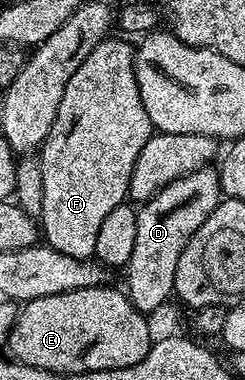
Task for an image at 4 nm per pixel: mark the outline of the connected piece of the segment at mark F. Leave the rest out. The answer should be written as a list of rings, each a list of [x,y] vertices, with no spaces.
[[[107,38],[100,41],[84,62],[80,63],[79,69],[64,87],[59,112],[40,147],[44,174],[40,232],[49,247],[60,250],[60,254],[68,254],[68,258],[89,260],[94,256],[100,225],[111,210],[116,210],[116,206],[127,199],[136,158],[140,150],[144,150],[144,142],[148,142],[156,132],[144,110],[144,102],[140,102],[140,86],[136,86],[136,48],[133,43],[129,44],[129,39],[126,40]]]

